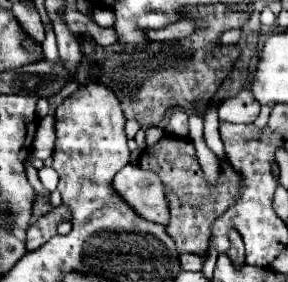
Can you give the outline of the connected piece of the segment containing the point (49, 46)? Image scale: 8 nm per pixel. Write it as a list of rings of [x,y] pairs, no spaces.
[[[46,28],[46,38],[42,42],[42,50],[46,60],[56,60],[58,58],[58,46],[56,46],[56,38],[54,38],[54,30]]]

